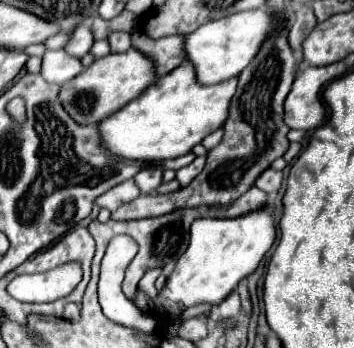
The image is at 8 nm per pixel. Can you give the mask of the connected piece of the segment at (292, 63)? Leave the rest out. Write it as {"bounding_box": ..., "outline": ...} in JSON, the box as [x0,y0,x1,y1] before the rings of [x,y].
{"bounding_box":[112,37,298,219],"outline":[[[272,37],[264,49],[256,55],[252,65],[248,65],[240,73],[240,85],[236,97],[232,99],[230,117],[224,125],[224,139],[218,147],[208,153],[204,171],[192,181],[188,187],[182,187],[174,193],[166,195],[140,195],[138,199],[122,205],[112,213],[112,219],[146,219],[146,217],[162,217],[176,209],[200,207],[200,205],[228,205],[236,201],[242,193],[246,193],[256,179],[270,167],[270,163],[282,157],[288,149],[288,131],[290,127],[284,123],[284,99],[290,93],[298,71],[298,63],[294,53],[284,37]]]}

